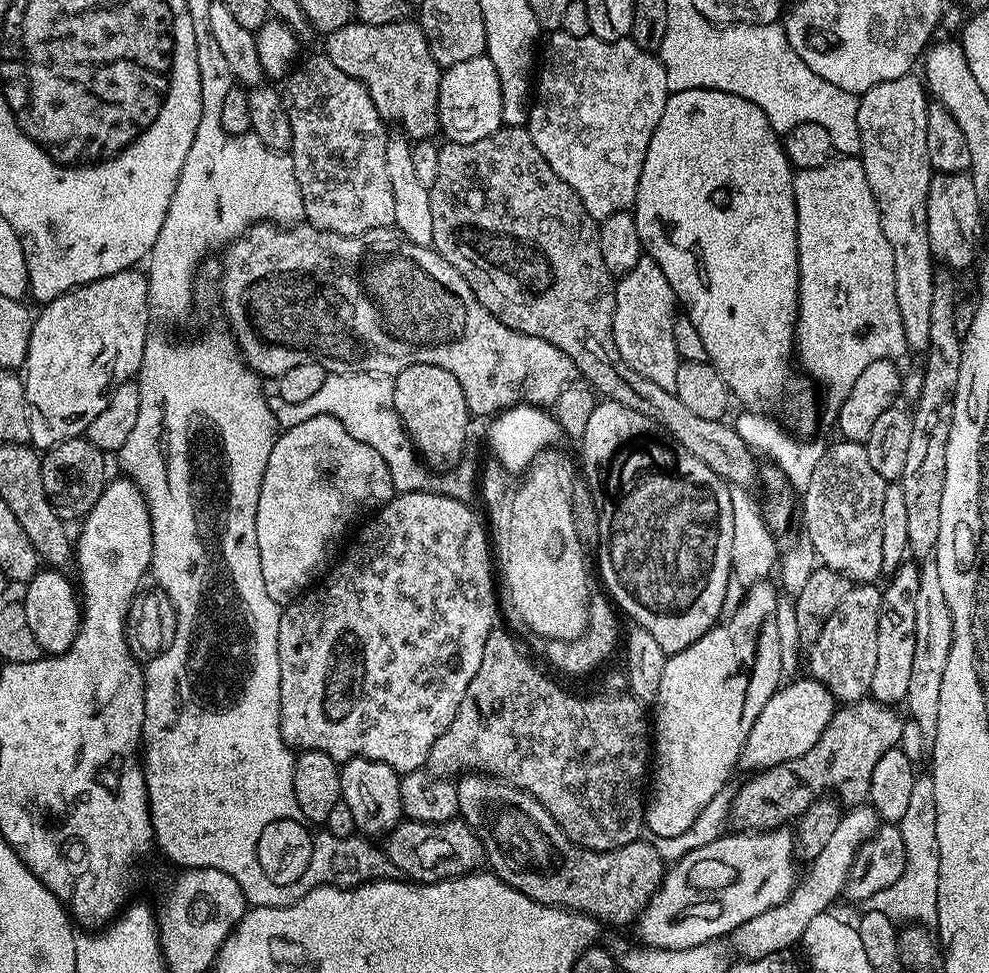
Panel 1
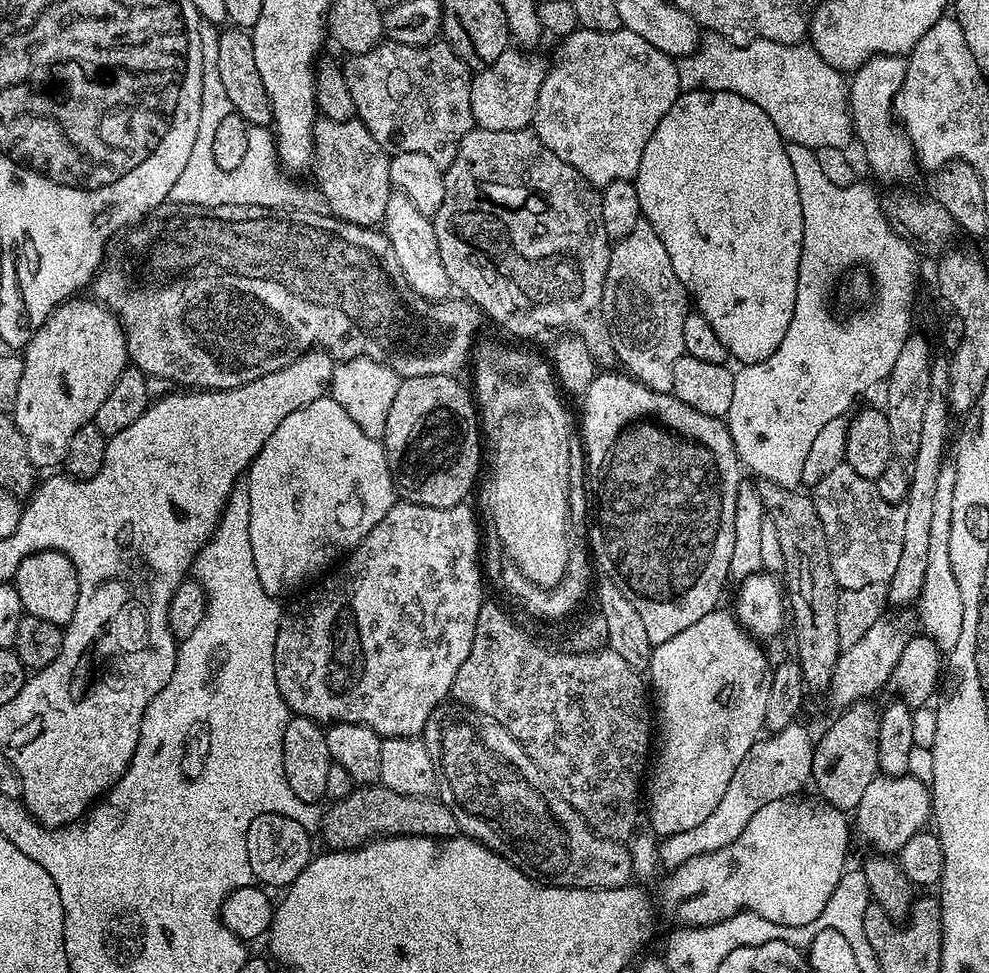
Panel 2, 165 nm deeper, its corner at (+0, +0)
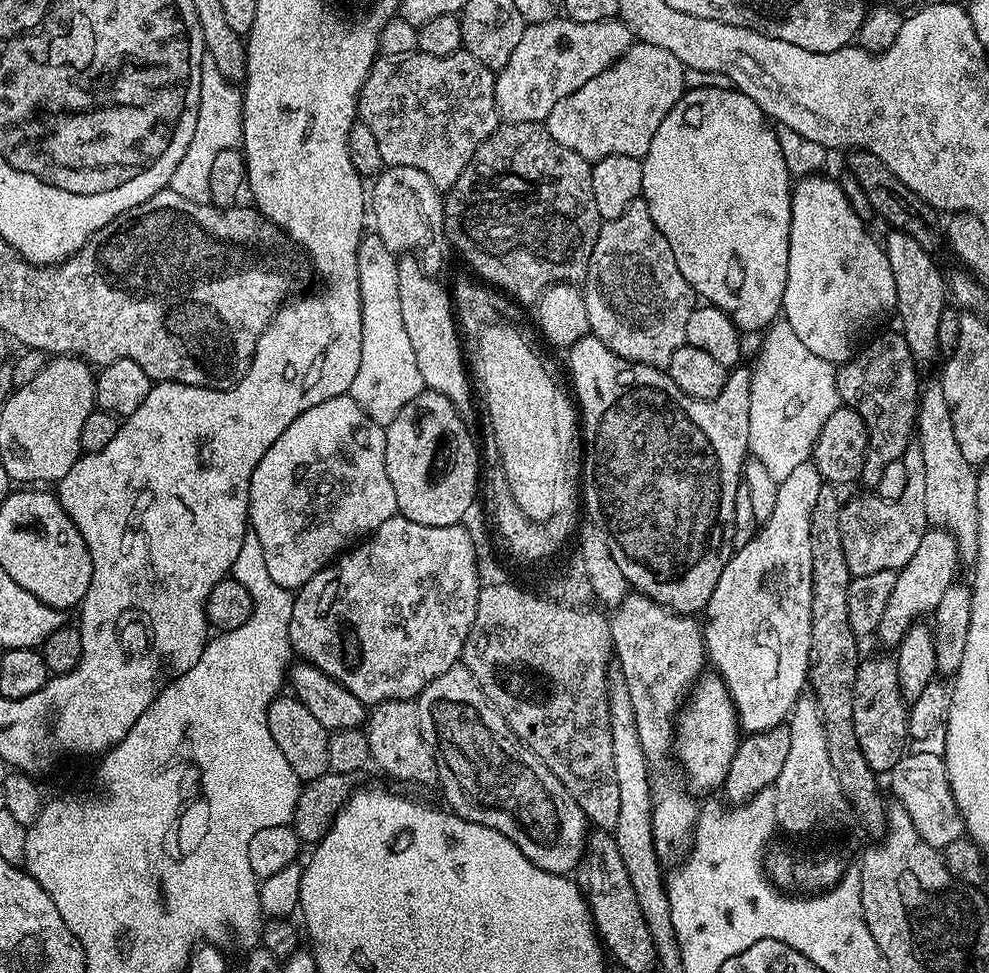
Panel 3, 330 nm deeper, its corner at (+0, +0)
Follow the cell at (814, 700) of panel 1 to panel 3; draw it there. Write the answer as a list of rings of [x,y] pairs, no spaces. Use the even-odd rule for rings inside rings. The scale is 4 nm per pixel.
[[[929,527],[918,550],[911,555],[904,568],[896,572],[894,591],[890,593],[890,602],[886,602],[886,611],[882,613],[882,622],[878,622],[874,633],[875,639],[884,644],[899,646],[902,638],[913,623],[924,618],[924,615],[935,613],[938,602],[942,602],[942,594],[950,590],[957,579],[956,564],[961,563],[956,549],[956,539],[941,528]]]

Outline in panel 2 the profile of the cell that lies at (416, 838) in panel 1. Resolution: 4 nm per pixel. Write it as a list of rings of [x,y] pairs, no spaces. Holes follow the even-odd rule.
[[[375,784],[353,789],[344,800],[335,801],[320,822],[328,848],[347,851],[363,847],[375,839],[391,836],[428,836],[449,839],[459,833],[457,819],[443,801],[436,798],[395,794],[384,785]]]

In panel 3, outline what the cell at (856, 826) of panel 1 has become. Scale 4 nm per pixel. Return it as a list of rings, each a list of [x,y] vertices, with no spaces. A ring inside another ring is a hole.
[[[911,752],[901,756],[892,767],[892,792],[900,799],[897,801],[906,814],[910,814],[910,822],[914,822],[914,830],[918,830],[920,837],[930,846],[943,850],[947,844],[965,835],[964,820],[950,790],[944,757],[932,752]]]

